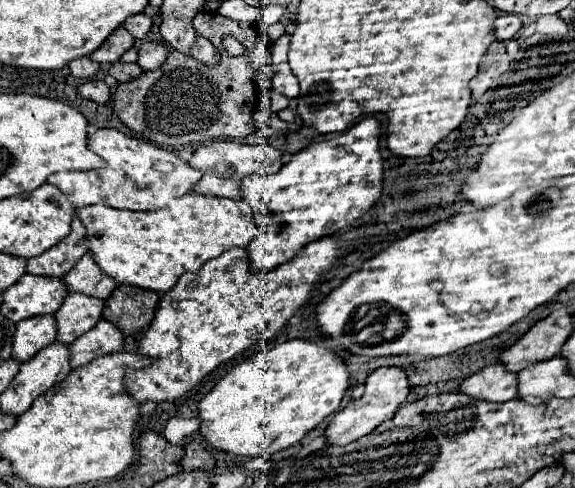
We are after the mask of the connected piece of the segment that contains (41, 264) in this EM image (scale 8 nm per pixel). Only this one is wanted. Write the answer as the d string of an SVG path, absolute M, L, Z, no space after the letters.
M73 216L73 226L69 236L65 236L59 244L45 250L43 254L27 260L27 272L37 276L59 276L63 278L87 250L87 230L81 218Z

